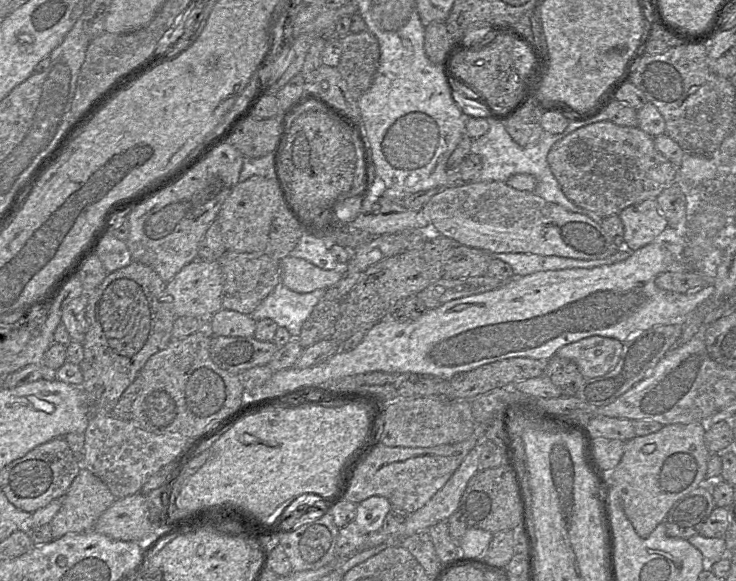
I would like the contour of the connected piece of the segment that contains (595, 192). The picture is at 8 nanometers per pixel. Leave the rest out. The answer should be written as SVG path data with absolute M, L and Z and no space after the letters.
M610 120L578 128L550 148L547 161L564 195L578 206L603 218L617 216L621 211L648 199L656 199L678 179L678 168L654 145L654 137L638 127L619 126Z

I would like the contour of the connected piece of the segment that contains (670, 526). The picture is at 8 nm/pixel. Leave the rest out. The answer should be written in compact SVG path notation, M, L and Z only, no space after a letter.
M701 485L678 500L662 523L670 537L689 539L700 534L701 528L715 509L712 485Z

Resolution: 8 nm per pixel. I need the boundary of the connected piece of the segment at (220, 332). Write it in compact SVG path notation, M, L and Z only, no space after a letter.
M221 308L208 322L208 332L214 336L251 337L256 323L250 315Z

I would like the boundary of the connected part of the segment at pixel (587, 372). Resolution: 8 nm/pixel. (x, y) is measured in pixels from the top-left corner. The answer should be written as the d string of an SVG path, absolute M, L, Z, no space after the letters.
M591 336L560 348L556 355L573 361L585 378L597 378L618 364L623 342L614 338Z

